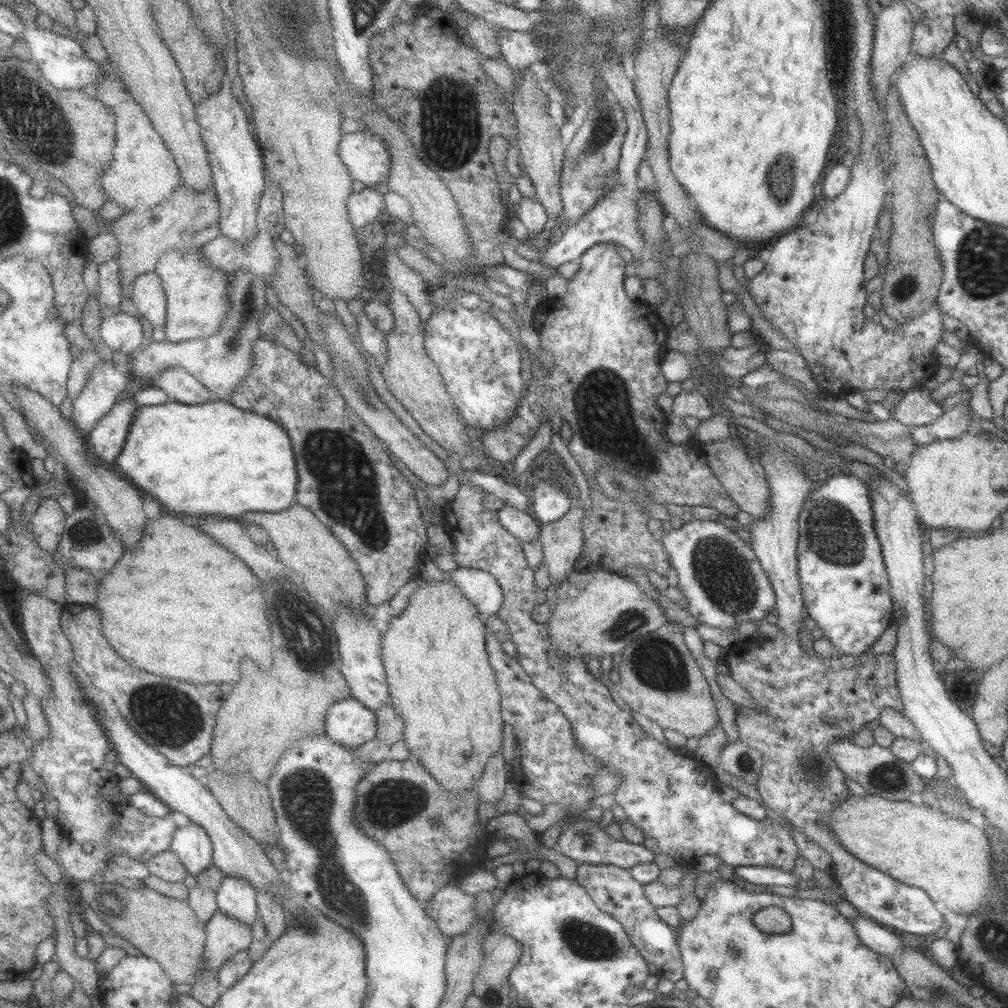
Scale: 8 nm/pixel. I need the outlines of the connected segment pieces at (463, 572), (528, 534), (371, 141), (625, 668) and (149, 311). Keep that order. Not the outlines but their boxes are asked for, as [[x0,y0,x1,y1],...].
[[451,567,506,617],[499,504,544,542],[341,130,393,188],[613,623,716,738],[134,272,169,327]]

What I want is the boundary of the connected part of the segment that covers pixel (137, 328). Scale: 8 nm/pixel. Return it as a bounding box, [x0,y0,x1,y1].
[102,312,150,355]

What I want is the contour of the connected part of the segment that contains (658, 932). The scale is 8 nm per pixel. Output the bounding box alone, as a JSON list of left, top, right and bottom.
[577,863,684,983]

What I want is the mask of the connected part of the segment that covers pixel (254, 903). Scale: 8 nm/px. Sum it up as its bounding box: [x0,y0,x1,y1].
[218,876,260,926]

